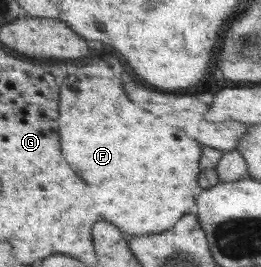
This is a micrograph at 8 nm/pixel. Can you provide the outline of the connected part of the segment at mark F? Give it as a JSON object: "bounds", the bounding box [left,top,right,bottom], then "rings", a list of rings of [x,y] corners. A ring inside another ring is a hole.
{"bounds":[60,56,204,238],"rings":[[[107,56],[93,66],[74,68],[64,78],[60,90],[61,144],[65,144],[65,160],[69,160],[71,168],[77,168],[81,178],[93,184],[97,200],[95,208],[99,210],[101,220],[117,224],[121,232],[129,234],[128,238],[157,235],[171,230],[181,217],[197,214],[197,194],[204,190],[199,188],[200,183],[197,184],[197,176],[202,174],[199,169],[201,146],[185,132],[167,128],[167,124],[151,112],[133,106],[121,88],[123,82],[129,82],[129,74],[123,70],[117,56]]]}

